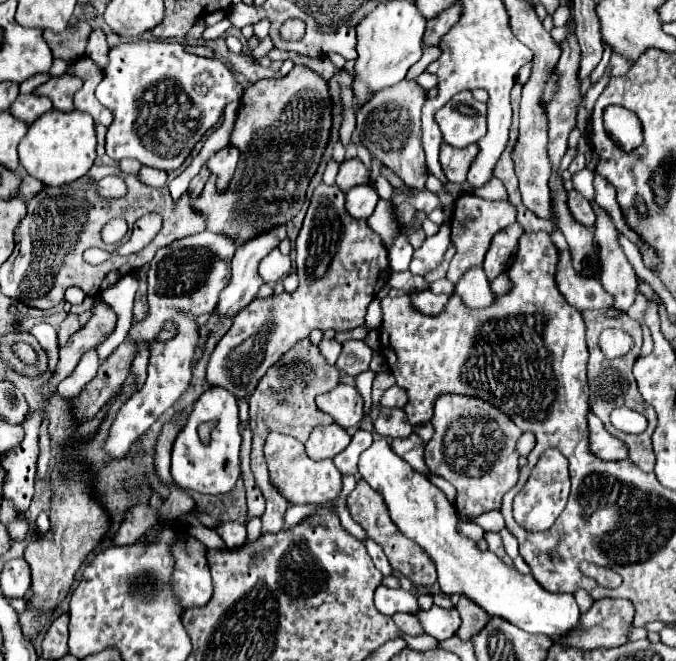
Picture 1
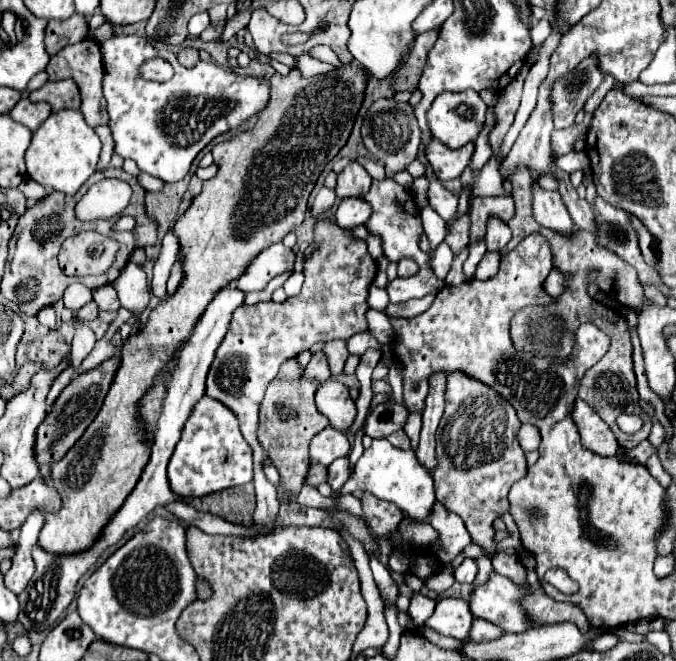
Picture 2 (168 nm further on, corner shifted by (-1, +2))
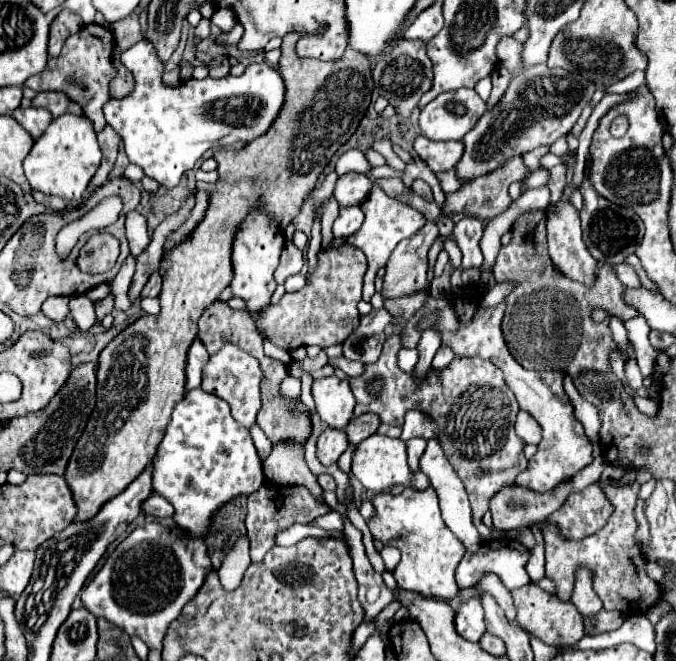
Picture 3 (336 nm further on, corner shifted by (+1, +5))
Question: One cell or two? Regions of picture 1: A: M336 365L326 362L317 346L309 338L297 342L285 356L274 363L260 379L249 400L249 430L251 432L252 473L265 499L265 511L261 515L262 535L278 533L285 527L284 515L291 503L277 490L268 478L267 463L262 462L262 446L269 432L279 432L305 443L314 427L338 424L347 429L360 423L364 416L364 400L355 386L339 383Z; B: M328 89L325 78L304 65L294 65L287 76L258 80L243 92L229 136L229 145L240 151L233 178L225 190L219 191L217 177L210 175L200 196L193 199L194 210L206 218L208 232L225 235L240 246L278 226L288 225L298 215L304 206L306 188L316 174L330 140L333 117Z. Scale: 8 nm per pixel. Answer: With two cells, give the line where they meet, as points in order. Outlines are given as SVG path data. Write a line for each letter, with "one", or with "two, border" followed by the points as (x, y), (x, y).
A: two, border (338, 383), (315, 399), (316, 406), (327, 413), (334, 422)
B: one

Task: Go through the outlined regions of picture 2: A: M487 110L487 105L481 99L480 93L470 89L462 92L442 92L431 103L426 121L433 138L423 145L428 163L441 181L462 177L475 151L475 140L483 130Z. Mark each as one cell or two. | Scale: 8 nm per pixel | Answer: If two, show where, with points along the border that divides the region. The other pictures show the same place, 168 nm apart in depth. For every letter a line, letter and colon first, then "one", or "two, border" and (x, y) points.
A: two, border (433, 137), (451, 148), (460, 147), (470, 141), (474, 143)

